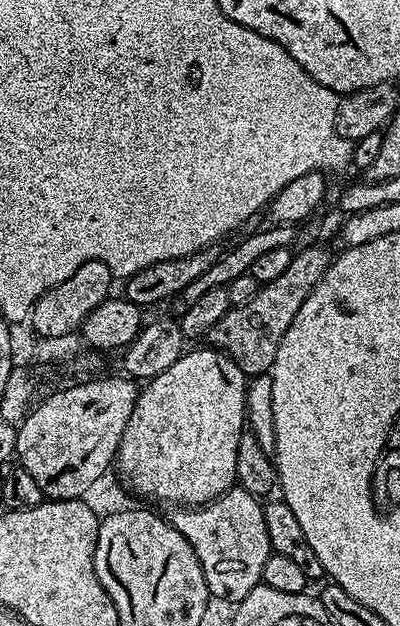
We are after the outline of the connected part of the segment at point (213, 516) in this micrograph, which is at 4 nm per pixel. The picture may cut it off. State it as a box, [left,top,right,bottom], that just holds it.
[167,488,271,604]

